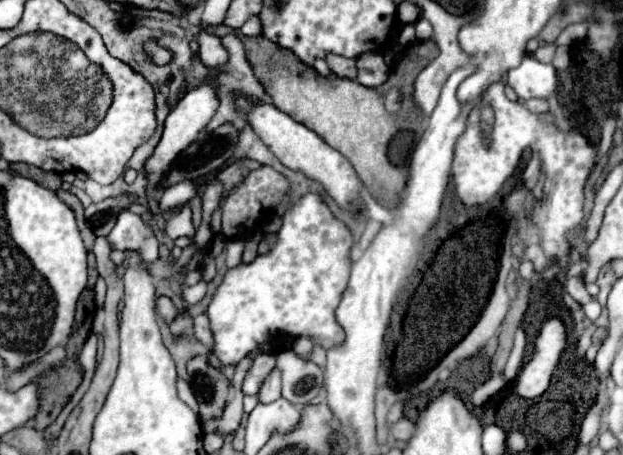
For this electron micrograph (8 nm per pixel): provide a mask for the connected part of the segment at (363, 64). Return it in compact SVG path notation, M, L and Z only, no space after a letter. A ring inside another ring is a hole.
M365 53L357 59L357 81L365 87L379 87L389 79L389 67L379 53Z

